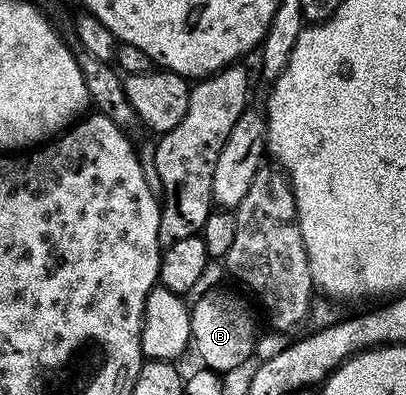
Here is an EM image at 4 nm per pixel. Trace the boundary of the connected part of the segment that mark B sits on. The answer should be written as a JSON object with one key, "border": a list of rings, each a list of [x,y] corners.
{"border":[[[212,292],[204,296],[190,308],[192,314],[192,339],[194,352],[200,355],[199,363],[213,372],[227,374],[239,364],[248,360],[252,347],[256,344],[256,324],[248,313],[248,308],[240,300],[227,296],[224,292]]]}

